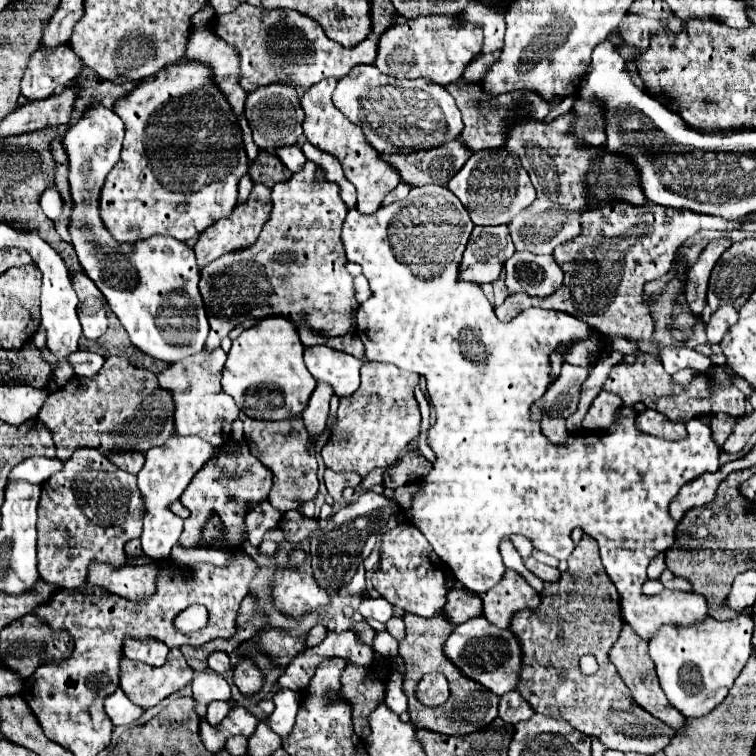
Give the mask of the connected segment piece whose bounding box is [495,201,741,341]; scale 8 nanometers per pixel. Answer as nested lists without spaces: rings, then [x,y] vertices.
[[[601,201],[599,207],[583,213],[581,235],[555,249],[553,257],[565,273],[563,287],[549,297],[529,297],[515,293],[495,308],[501,321],[510,321],[517,313],[529,307],[557,309],[599,327],[609,337],[633,337],[641,341],[653,341],[655,327],[649,313],[649,301],[645,299],[643,285],[651,279],[665,275],[675,259],[675,251],[703,229],[739,229],[739,223],[723,223],[711,215],[699,215],[693,211],[661,207],[657,203],[623,203]]]

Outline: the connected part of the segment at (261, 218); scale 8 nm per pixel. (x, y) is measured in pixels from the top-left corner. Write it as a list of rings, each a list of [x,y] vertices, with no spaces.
[[[253,185],[253,191],[251,191],[249,199],[245,203],[237,205],[237,209],[235,209],[235,213],[231,217],[215,221],[211,227],[207,227],[199,235],[199,239],[197,239],[197,243],[193,247],[199,267],[211,263],[213,259],[217,259],[217,257],[221,257],[221,255],[225,255],[229,251],[237,251],[237,249],[243,249],[243,247],[249,247],[251,243],[255,243],[263,223],[267,221],[269,211],[271,211],[271,189],[265,187],[265,185]]]

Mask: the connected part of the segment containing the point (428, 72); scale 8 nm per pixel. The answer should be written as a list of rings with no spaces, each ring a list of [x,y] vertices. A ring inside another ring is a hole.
[[[427,15],[417,17],[405,23],[395,23],[379,37],[379,49],[375,67],[381,73],[391,77],[427,77],[439,85],[447,85],[457,81],[463,73],[467,61],[471,61],[477,53],[481,53],[483,31],[479,25],[463,21],[463,27],[455,29],[455,17],[445,15]]]

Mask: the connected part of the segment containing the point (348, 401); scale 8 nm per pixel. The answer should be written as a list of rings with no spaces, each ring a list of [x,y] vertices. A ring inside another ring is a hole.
[[[365,363],[359,389],[353,395],[339,399],[339,423],[333,441],[321,451],[327,469],[353,471],[363,477],[371,469],[393,465],[421,429],[421,414],[414,395],[419,380],[418,374],[403,372],[390,363]],[[379,390],[391,392],[391,397],[379,399]]]

